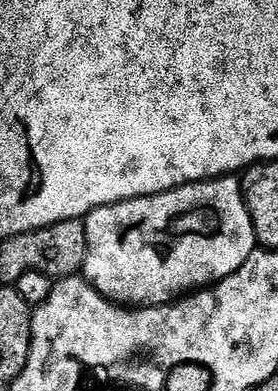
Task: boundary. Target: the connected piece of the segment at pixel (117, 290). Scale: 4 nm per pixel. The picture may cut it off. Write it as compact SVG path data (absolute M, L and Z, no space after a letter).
M215 175L209 179L190 179L187 185L178 185L175 189L166 187L161 192L151 192L145 196L127 197L125 200L114 200L105 204L98 204L87 213L84 218L86 227L86 263L84 276L98 293L103 293L110 301L141 307L149 303L162 303L175 295L186 295L203 287L211 286L230 273L234 273L247 260L256 247L254 236L256 230L250 212L246 206L246 199L242 195L242 183L234 175Z

